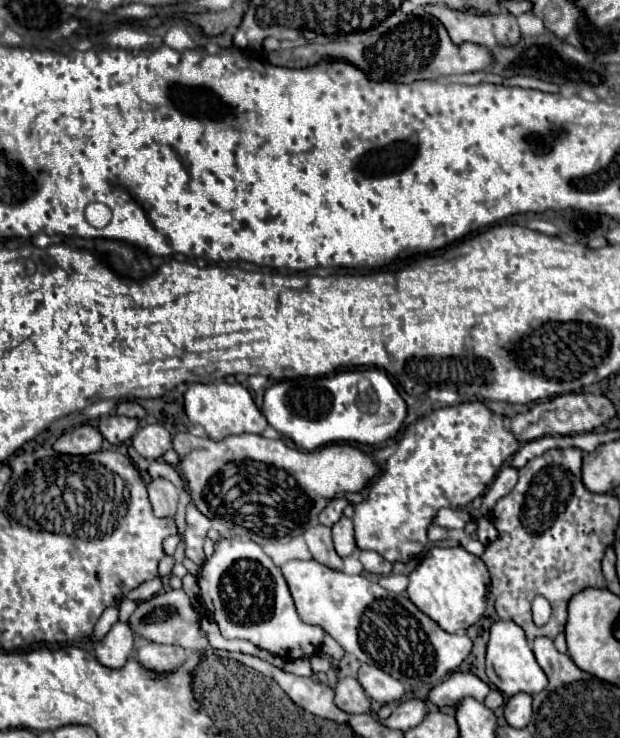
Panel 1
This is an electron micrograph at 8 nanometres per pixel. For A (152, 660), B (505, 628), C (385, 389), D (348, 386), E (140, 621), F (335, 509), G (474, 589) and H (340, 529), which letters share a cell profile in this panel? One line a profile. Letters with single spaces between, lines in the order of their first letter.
A
B
C D
E
F
G
H

